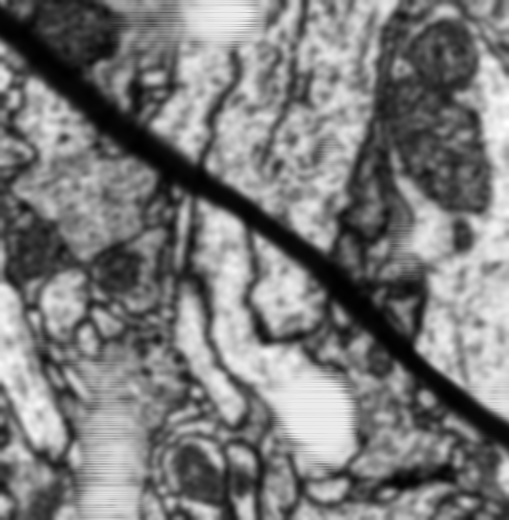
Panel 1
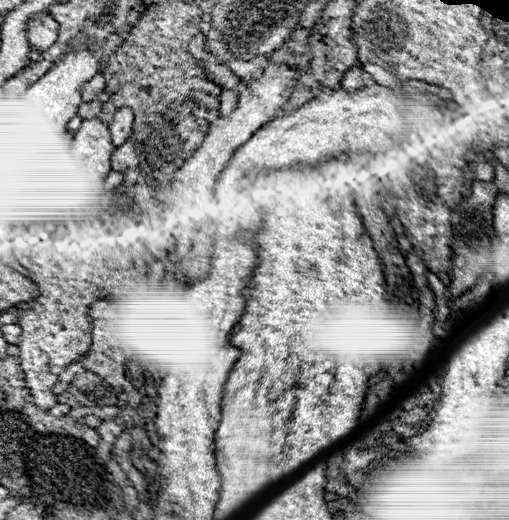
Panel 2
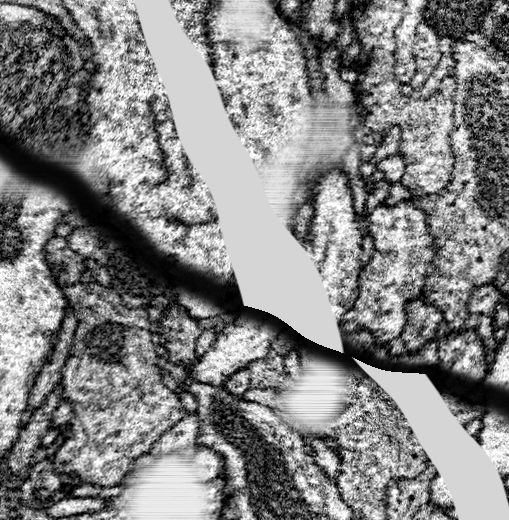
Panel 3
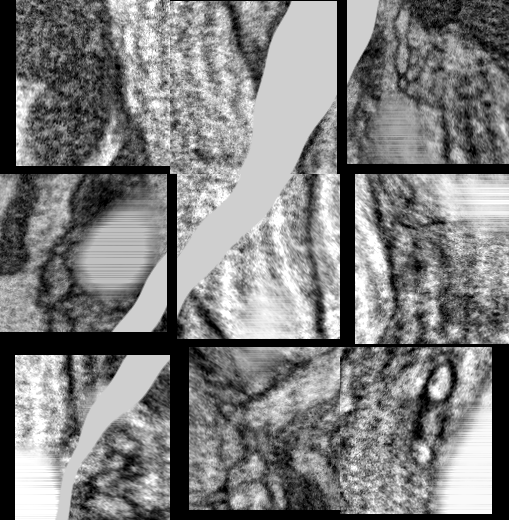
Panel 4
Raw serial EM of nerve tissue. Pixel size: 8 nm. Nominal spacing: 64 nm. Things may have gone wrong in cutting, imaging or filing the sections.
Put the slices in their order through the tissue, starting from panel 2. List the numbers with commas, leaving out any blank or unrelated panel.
2, 1, 4, 3

